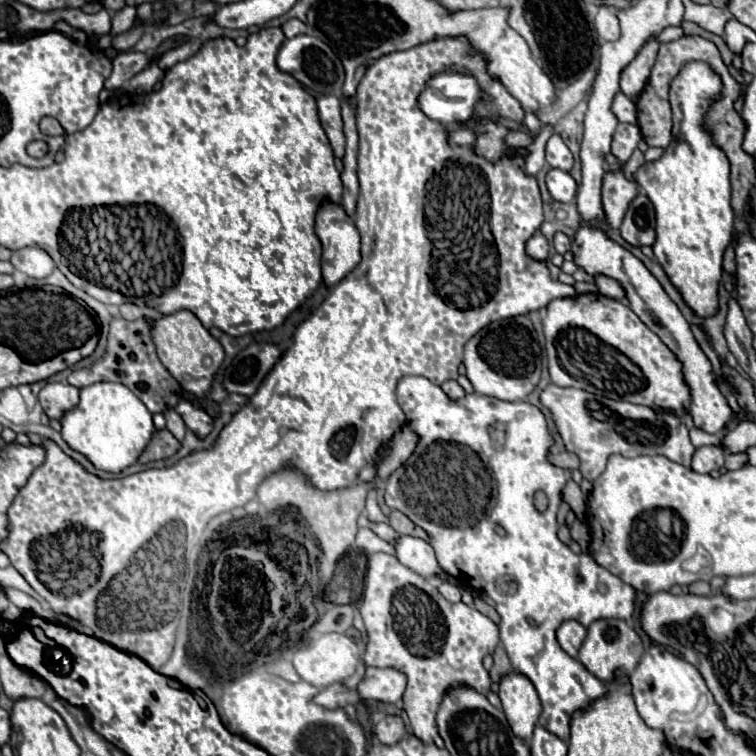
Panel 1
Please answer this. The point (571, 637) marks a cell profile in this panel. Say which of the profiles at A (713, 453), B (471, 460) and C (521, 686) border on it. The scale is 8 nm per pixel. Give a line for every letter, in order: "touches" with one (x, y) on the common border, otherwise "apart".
A: apart
B: touches (558, 640)
C: apart

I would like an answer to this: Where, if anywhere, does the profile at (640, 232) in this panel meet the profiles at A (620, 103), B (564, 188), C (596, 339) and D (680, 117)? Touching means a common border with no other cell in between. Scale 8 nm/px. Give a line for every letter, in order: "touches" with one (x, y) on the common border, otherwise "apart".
A: apart
B: apart
C: apart
D: touches (654, 213)

